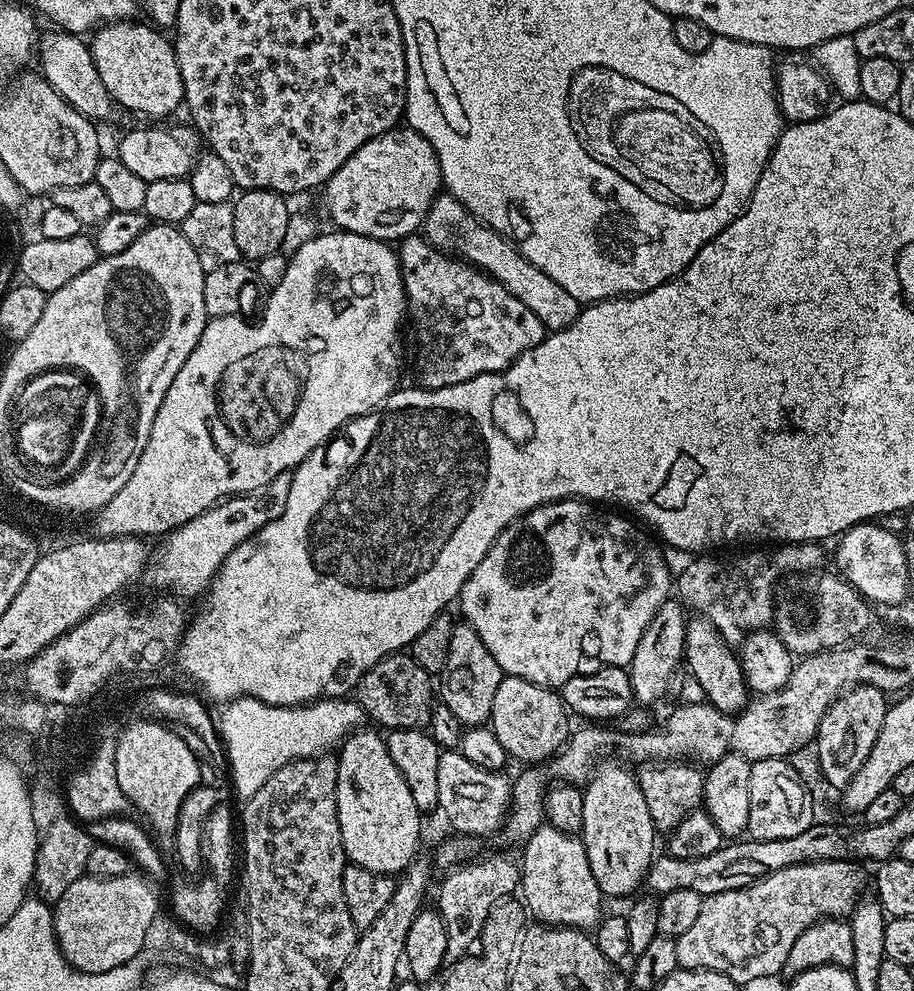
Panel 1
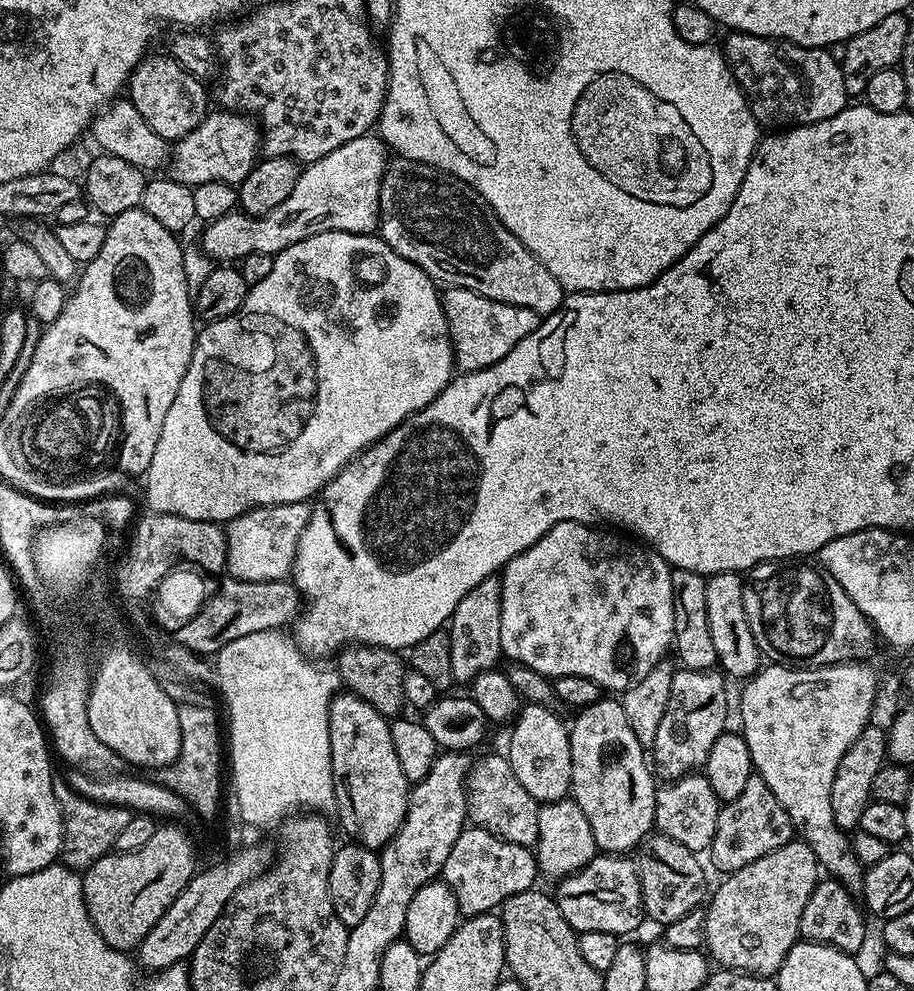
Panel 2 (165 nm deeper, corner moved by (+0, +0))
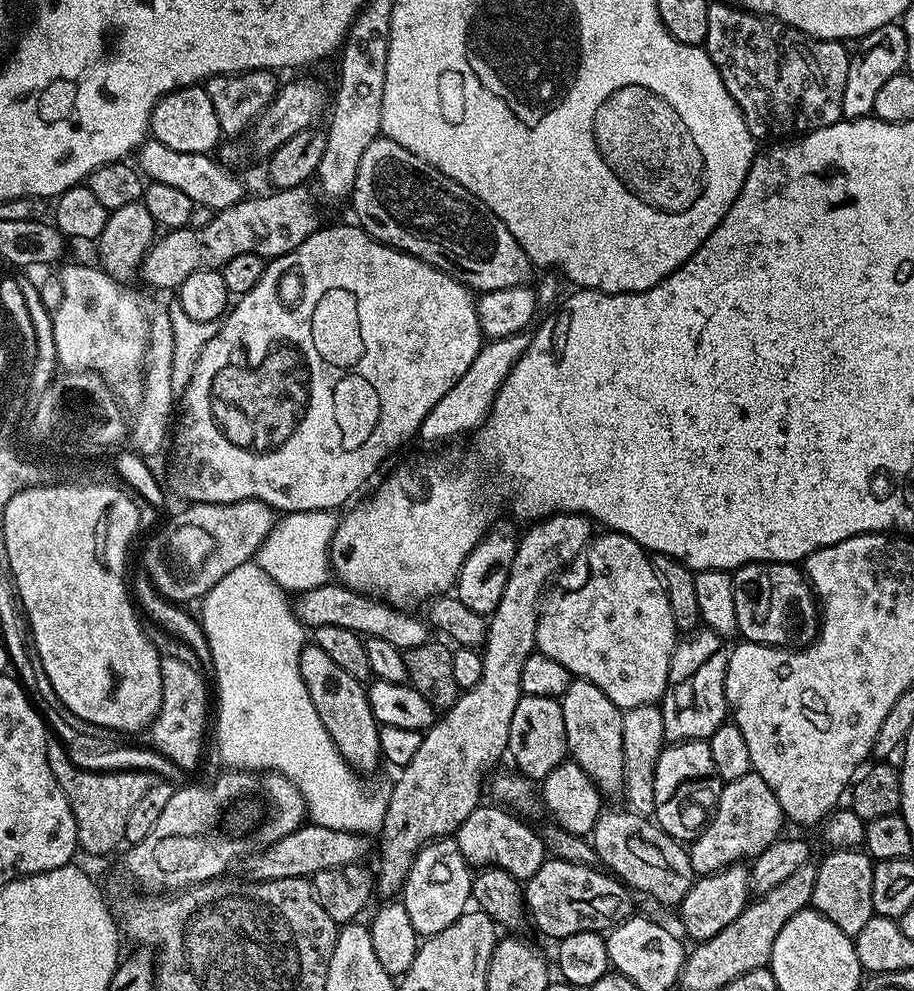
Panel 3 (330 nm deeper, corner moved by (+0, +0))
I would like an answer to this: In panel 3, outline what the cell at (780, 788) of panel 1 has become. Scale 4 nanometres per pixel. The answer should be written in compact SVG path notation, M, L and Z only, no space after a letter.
M756 772L742 774L742 778L727 781L721 787L720 796L716 799L716 807L711 817L695 840L687 845L688 857L693 873L697 877L709 876L732 864L755 860L766 846L781 839L780 832L786 825L786 817L782 806L778 806L778 798L774 798L774 790L762 782Z

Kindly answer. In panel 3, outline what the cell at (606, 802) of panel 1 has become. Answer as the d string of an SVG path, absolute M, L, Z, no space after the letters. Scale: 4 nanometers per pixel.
M573 679L566 694L559 697L562 722L566 722L566 742L571 763L582 766L601 793L619 793L624 787L622 758L622 718L624 712L598 686L589 680Z

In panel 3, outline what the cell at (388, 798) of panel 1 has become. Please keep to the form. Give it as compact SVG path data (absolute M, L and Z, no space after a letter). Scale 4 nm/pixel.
M309 643L300 655L300 673L302 682L306 682L306 690L310 694L310 702L314 702L314 710L318 710L318 718L322 718L322 726L326 726L326 734L334 742L338 754L355 772L372 774L382 764L380 754L380 730L374 714L370 710L368 693L365 685L359 680L350 678L334 658L328 657L316 643Z

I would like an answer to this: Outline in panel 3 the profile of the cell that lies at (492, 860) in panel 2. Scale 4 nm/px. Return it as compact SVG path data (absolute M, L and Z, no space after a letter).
M495 807L475 808L470 818L462 822L462 826L454 834L458 850L462 850L462 858L466 858L470 866L501 868L515 876L517 880L527 882L544 865L546 849L543 835L539 831L535 832L530 825L523 824L520 821L523 819L513 814L507 807Z

